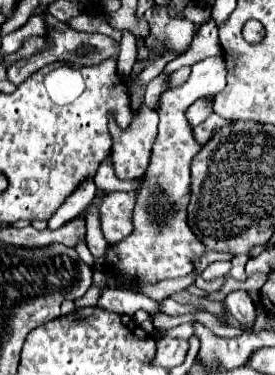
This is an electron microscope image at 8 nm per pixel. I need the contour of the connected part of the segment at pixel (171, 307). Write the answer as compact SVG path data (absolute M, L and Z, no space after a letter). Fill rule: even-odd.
M166 298L160 302L160 310L168 316L180 316L180 314L186 314L186 312L196 312L196 306L188 306L188 304L178 304L176 300L172 298Z

